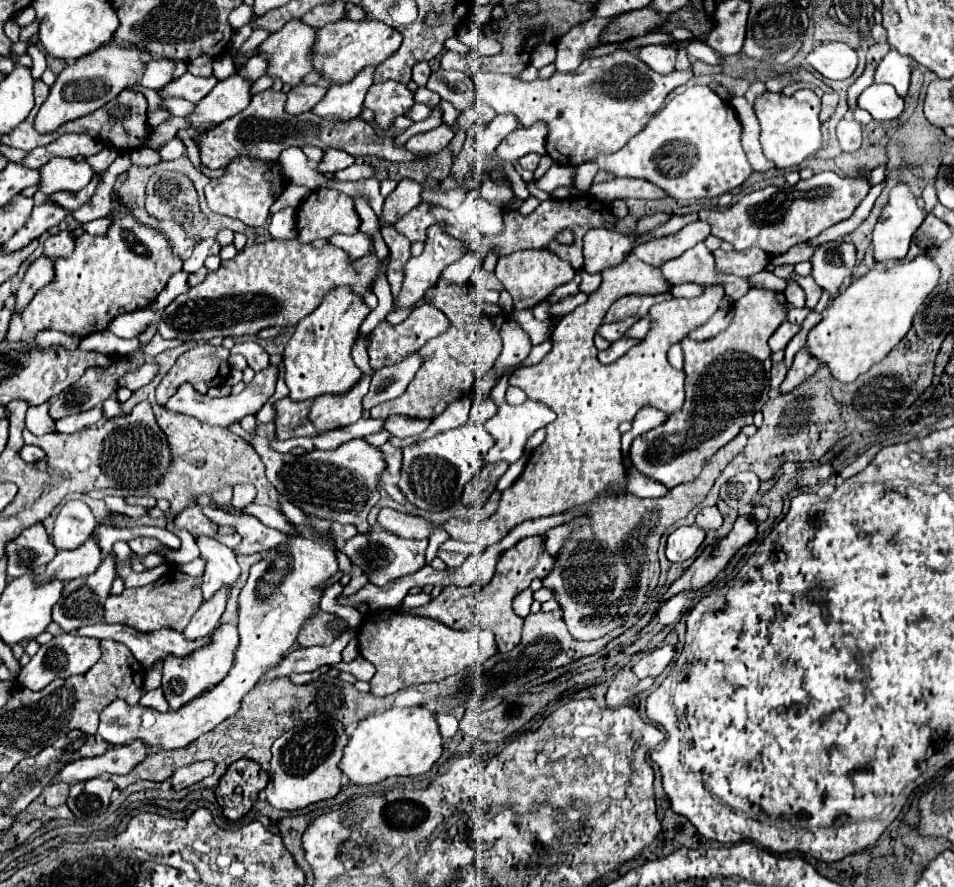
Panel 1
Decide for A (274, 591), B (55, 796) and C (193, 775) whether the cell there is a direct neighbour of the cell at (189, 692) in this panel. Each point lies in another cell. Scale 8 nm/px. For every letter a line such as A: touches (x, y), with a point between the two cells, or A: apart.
A: touches (220, 680)
B: apart
C: apart

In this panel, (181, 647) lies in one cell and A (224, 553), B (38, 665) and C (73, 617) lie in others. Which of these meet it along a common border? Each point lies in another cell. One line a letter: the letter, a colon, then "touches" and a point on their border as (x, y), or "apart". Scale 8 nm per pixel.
A: apart
B: touches (87, 636)
C: touches (89, 625)

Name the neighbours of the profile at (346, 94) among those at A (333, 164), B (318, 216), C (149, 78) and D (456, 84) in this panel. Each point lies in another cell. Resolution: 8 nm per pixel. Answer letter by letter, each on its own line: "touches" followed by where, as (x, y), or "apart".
A: apart
B: apart
C: apart
D: apart

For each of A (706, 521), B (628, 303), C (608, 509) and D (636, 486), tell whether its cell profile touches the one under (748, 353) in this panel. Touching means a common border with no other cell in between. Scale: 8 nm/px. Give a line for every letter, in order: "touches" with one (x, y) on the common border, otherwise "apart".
A: apart
B: apart
C: touches (704, 462)
D: touches (650, 478)

